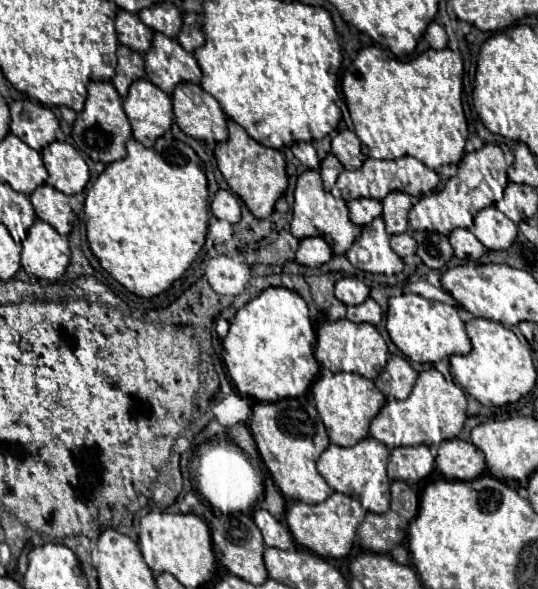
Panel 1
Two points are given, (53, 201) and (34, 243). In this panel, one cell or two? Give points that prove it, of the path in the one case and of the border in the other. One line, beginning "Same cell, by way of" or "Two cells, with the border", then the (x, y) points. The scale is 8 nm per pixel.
Two cells, with the border (38, 219), (43, 220), (43, 222), (47, 222), (47, 224), (50, 224), (61, 236), (69, 238)

